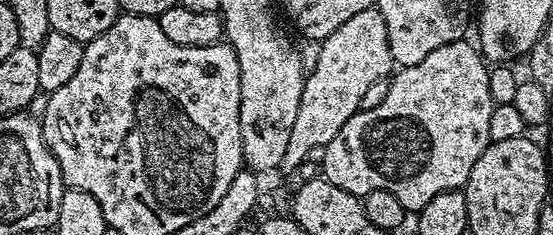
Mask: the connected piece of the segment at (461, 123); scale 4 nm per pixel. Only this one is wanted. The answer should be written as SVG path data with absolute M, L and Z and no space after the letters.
M468 41L442 45L442 49L434 49L434 53L429 53L423 61L418 61L418 65L400 67L391 76L386 97L382 97L382 105L374 105L374 109L357 111L354 117L350 117L350 121L346 121L346 125L342 125L342 129L338 129L334 141L328 143L326 159L322 166L323 178L328 179L330 185L338 185L338 189L346 189L346 193L361 197L370 194L371 191L386 189L386 193L394 193L394 197L398 197L398 201L402 201L404 210L408 213L419 213L433 197L438 197L438 193L461 190L470 177L470 169L474 169L474 161L478 161L478 157L482 157L482 153L492 142L490 113L494 102L490 95L490 77L488 76L490 67L483 54L473 44L472 47Z

